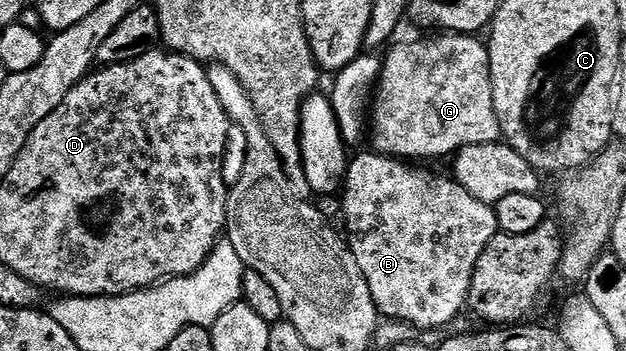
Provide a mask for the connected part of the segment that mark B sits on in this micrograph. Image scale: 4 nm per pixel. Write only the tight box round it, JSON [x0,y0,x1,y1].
[341,150,499,329]

